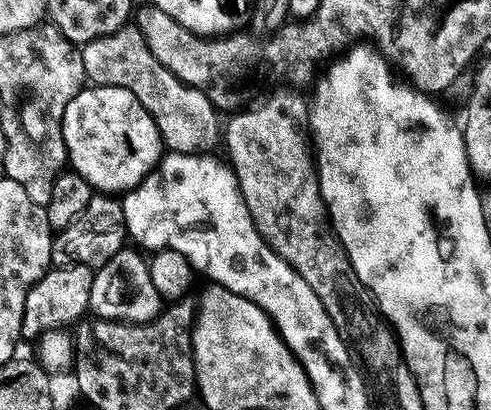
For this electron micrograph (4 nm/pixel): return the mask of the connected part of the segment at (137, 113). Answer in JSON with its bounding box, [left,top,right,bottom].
[62,85,166,193]

